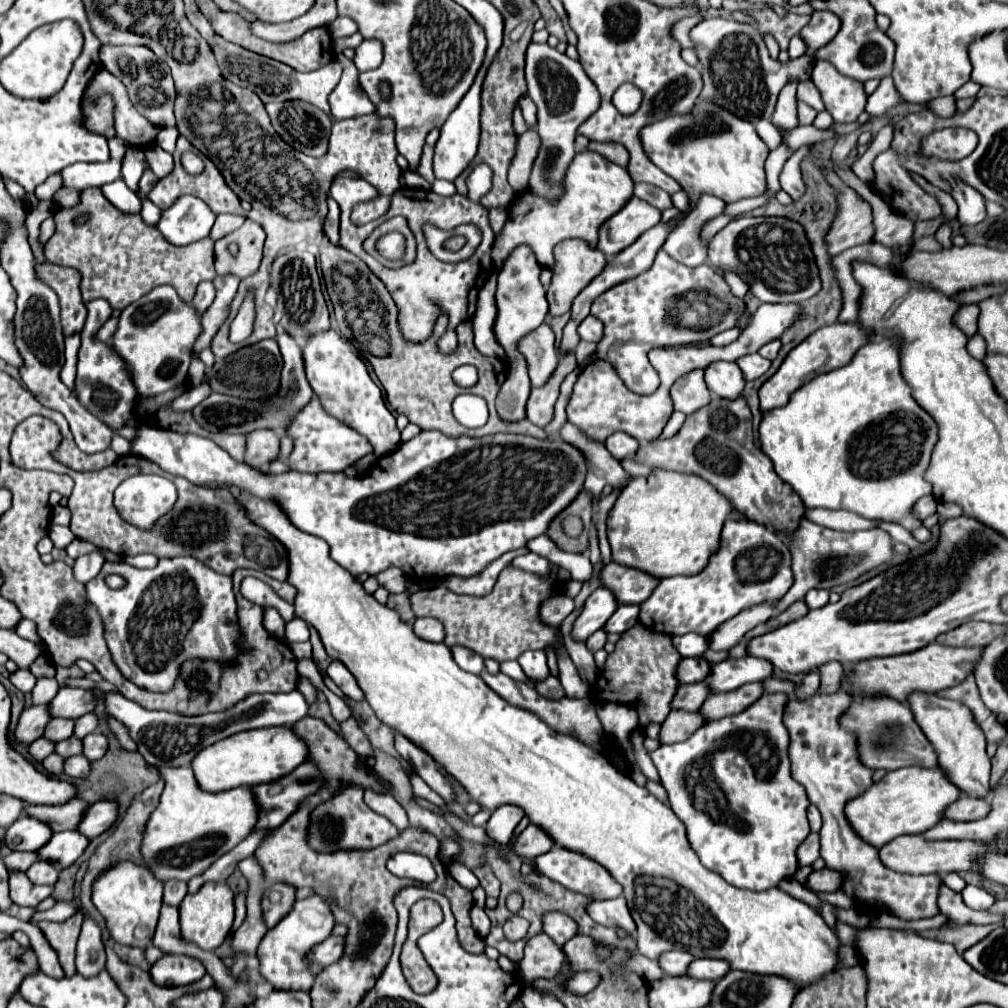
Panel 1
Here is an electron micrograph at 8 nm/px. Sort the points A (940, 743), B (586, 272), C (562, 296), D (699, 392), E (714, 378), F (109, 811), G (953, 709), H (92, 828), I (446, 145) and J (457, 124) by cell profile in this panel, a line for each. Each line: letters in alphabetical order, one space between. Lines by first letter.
A G
B C
D
E
F H
I J

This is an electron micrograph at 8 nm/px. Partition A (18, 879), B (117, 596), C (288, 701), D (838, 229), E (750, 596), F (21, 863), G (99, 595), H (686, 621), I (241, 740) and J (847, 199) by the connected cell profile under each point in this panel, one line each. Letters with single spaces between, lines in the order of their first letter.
A
B G
C
D J
E H
F
I

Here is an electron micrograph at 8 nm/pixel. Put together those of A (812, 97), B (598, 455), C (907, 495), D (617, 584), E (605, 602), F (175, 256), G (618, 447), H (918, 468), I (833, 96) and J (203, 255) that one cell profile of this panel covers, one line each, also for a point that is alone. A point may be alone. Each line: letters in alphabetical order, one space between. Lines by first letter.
A
B
C H
D
E
F J
G
I

